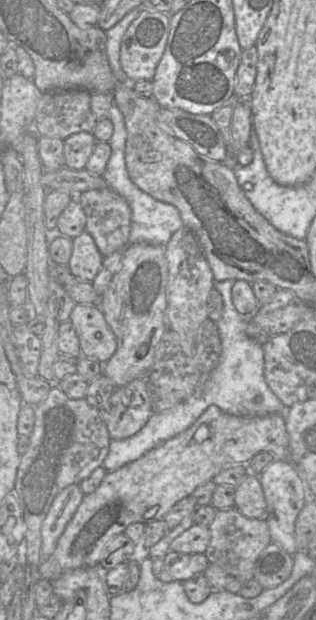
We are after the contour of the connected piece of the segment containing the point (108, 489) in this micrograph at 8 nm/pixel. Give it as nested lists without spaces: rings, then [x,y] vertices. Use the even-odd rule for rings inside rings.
[[[215,405],[209,406],[188,429],[161,443],[139,459],[117,470],[109,471],[94,492],[84,495],[74,516],[58,539],[54,552],[40,563],[41,578],[53,581],[67,570],[98,566],[105,546],[113,537],[123,533],[130,524],[146,525],[163,520],[172,506],[184,497],[190,496],[198,486],[211,481],[225,469],[247,465],[261,452],[269,452],[275,459],[290,461],[289,436],[283,414],[239,417],[227,414]]]

